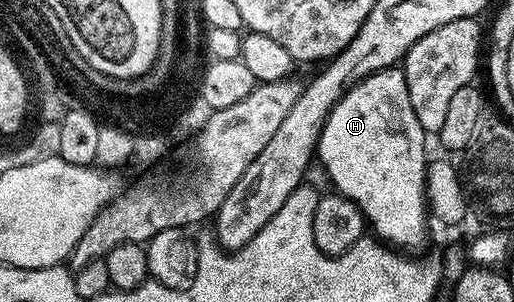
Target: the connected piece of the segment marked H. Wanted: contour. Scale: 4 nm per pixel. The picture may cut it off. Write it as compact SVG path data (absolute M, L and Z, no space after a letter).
M399 67L383 69L381 72L369 75L364 81L359 81L355 84L355 86L339 100L337 107L333 107L333 111L327 116L327 121L323 125L323 133L319 137L317 161L318 164L319 161L323 164L324 171L331 176L331 181L335 184L332 185L334 192L340 193L342 197L348 197L348 199L354 201L355 206L363 212L364 222L369 226L370 232L374 234L378 240L399 251L415 251L411 249L419 249L427 241L427 217L429 218L429 206L427 203L427 179L429 174L427 141L429 141L428 134L423 132L421 123L413 111L413 103L409 103L409 87L407 86L407 80L405 79L403 70Z

